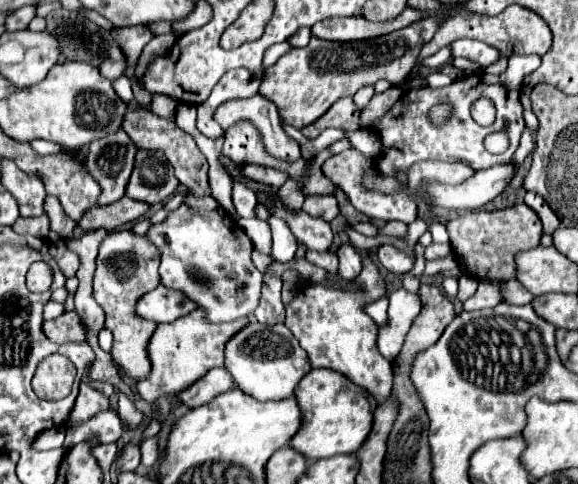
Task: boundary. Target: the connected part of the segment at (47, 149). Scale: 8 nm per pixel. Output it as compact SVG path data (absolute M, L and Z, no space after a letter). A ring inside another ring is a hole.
M32 140L30 144L42 156L46 156L46 154L62 154L64 152L64 146L62 144L50 144L48 140Z

